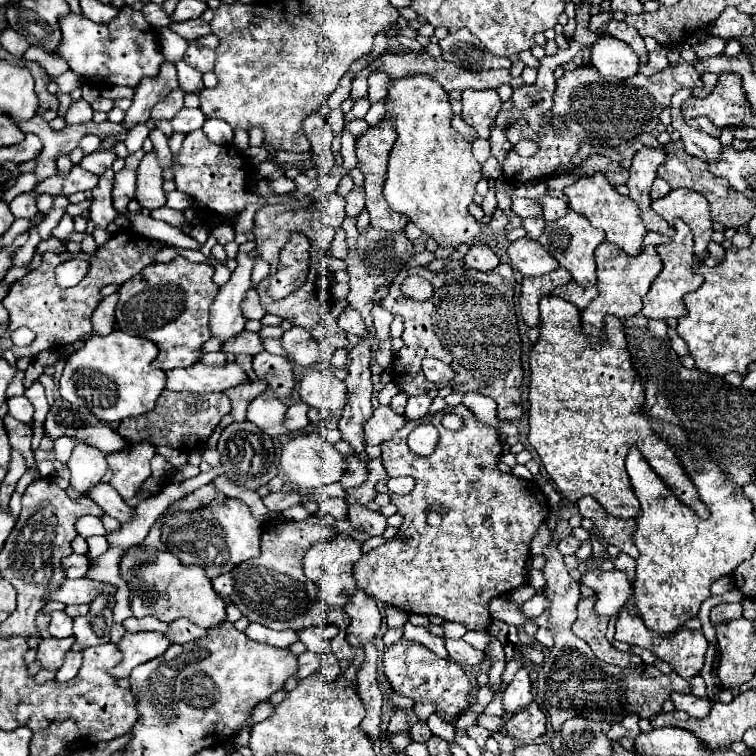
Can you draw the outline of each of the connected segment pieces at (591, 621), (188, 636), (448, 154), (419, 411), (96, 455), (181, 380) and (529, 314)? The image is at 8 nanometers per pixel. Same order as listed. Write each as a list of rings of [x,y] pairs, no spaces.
[[[594,595],[588,597],[588,599],[580,599],[578,609],[576,609],[578,619],[572,625],[574,635],[584,639],[590,645],[590,649],[594,651],[594,655],[598,659],[602,659],[604,663],[610,663],[610,665],[616,665],[616,667],[638,667],[642,663],[642,659],[638,655],[620,653],[608,643],[608,639],[604,635],[606,635],[606,623],[610,619],[596,615],[594,603],[596,603]]]
[[[176,619],[172,623],[168,623],[168,631],[166,637],[170,639],[170,643],[190,643],[194,639],[200,639],[206,635],[206,629],[194,625],[188,619]]]
[[[424,75],[394,79],[388,87],[386,111],[394,113],[398,133],[384,179],[388,205],[406,215],[442,247],[470,247],[478,243],[482,225],[470,215],[468,205],[482,171],[472,155],[472,145],[450,125],[452,109],[442,85]]]
[[[424,393],[424,395],[418,395],[418,397],[410,397],[408,399],[408,405],[406,405],[406,417],[408,419],[422,419],[424,415],[428,415],[428,409],[432,405],[432,399]]]
[[[78,443],[68,459],[68,467],[70,467],[70,487],[78,495],[86,495],[96,483],[102,481],[108,463],[106,455],[100,453],[96,447]]]
[[[194,363],[192,367],[166,371],[166,389],[168,391],[228,391],[230,387],[248,383],[248,375],[238,367],[238,363],[224,363],[222,367],[210,367],[204,363]]]
[[[558,267],[556,271],[542,275],[542,277],[526,277],[522,281],[522,293],[520,293],[520,311],[524,317],[524,323],[528,327],[540,325],[540,313],[538,303],[542,297],[550,295],[556,287],[568,283],[572,277],[564,267]]]

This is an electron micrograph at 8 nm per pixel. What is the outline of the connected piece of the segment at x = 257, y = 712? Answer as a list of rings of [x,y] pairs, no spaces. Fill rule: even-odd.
[[[260,703],[260,707],[256,707],[252,711],[252,717],[250,717],[250,723],[246,725],[246,729],[250,729],[254,723],[260,723],[260,721],[268,719],[272,715],[272,711],[274,711],[274,705],[272,703]]]

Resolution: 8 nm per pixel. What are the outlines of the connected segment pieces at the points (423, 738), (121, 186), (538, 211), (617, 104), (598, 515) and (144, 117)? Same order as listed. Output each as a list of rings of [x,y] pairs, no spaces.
[[[418,721],[412,729],[410,729],[410,735],[414,741],[420,741],[420,743],[426,743],[430,737],[432,737],[432,731],[428,729],[426,721]]]
[[[122,169],[116,173],[116,179],[114,179],[114,191],[112,191],[112,197],[114,197],[114,207],[120,211],[120,213],[126,213],[128,211],[128,203],[130,199],[134,199],[134,191],[136,191],[136,173],[130,171],[130,169]]]
[[[514,199],[512,201],[512,211],[516,215],[520,215],[522,219],[538,217],[538,215],[542,215],[542,205],[538,201],[532,201],[532,199]]]
[[[678,65],[666,67],[656,75],[642,75],[636,73],[630,79],[608,79],[600,75],[594,67],[578,67],[576,71],[566,71],[562,79],[556,81],[554,91],[554,115],[564,115],[566,127],[554,129],[552,125],[546,127],[540,135],[534,135],[534,141],[540,145],[538,155],[524,159],[514,149],[508,151],[508,157],[502,165],[504,177],[512,183],[526,183],[538,177],[554,175],[558,165],[568,165],[574,153],[580,149],[582,141],[600,143],[602,147],[618,147],[624,141],[634,139],[636,135],[644,133],[646,125],[656,127],[658,115],[664,107],[670,105],[670,97],[678,89],[696,89],[704,87],[702,75],[694,69],[694,65]]]
[[[582,497],[578,501],[578,509],[580,509],[582,517],[588,517],[594,523],[594,527],[600,531],[602,539],[608,545],[614,545],[620,551],[624,551],[624,553],[628,553],[630,557],[636,559],[638,549],[632,543],[632,535],[636,531],[634,519],[618,519],[618,517],[608,515],[602,509],[602,505],[598,505],[592,497]]]
[[[164,63],[160,67],[160,73],[152,79],[144,79],[136,87],[136,95],[132,99],[130,109],[126,111],[126,117],[122,121],[124,129],[130,131],[138,123],[146,123],[150,117],[150,109],[164,97],[168,91],[176,89],[176,67],[172,63]]]

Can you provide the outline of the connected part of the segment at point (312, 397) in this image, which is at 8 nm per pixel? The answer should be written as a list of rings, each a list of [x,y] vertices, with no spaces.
[[[310,367],[300,381],[298,393],[304,403],[332,413],[344,409],[348,403],[346,383],[340,381],[330,369],[316,371],[316,367]]]

